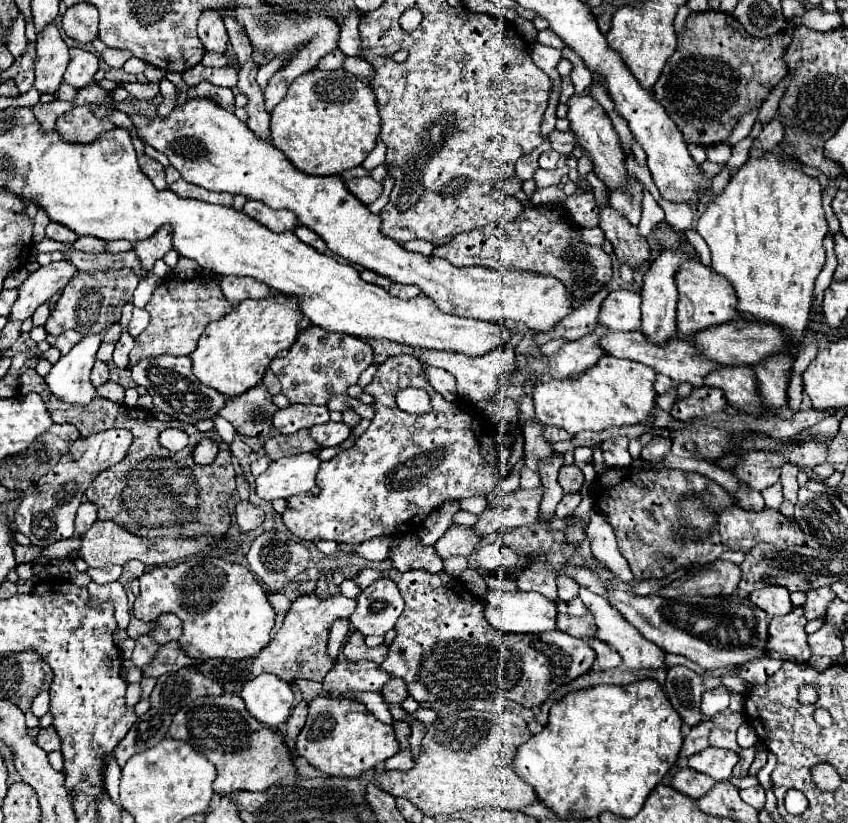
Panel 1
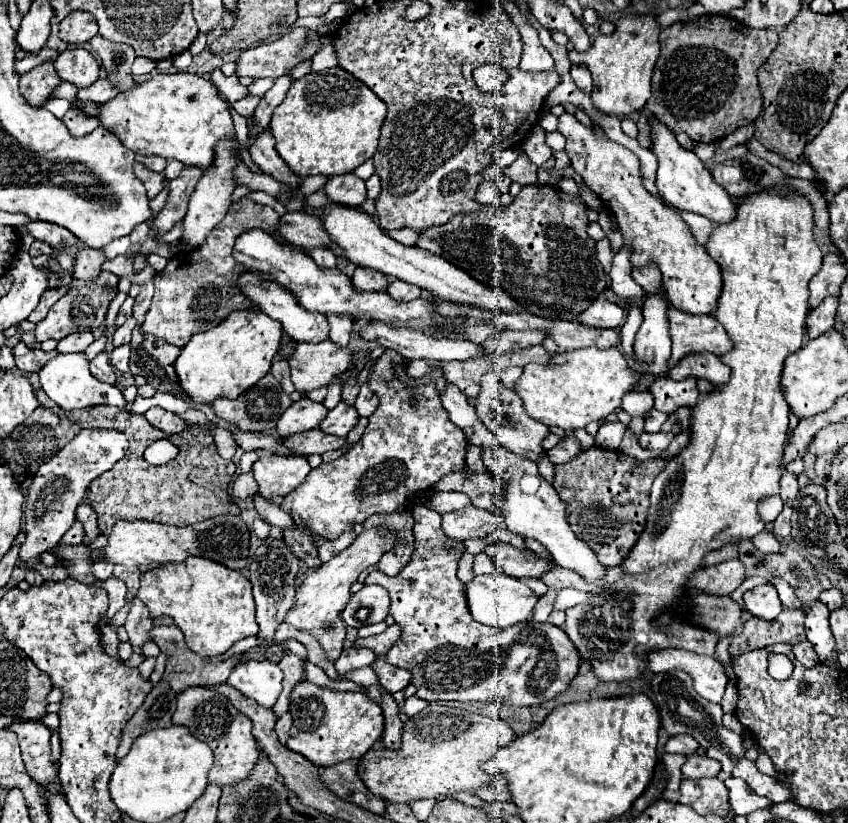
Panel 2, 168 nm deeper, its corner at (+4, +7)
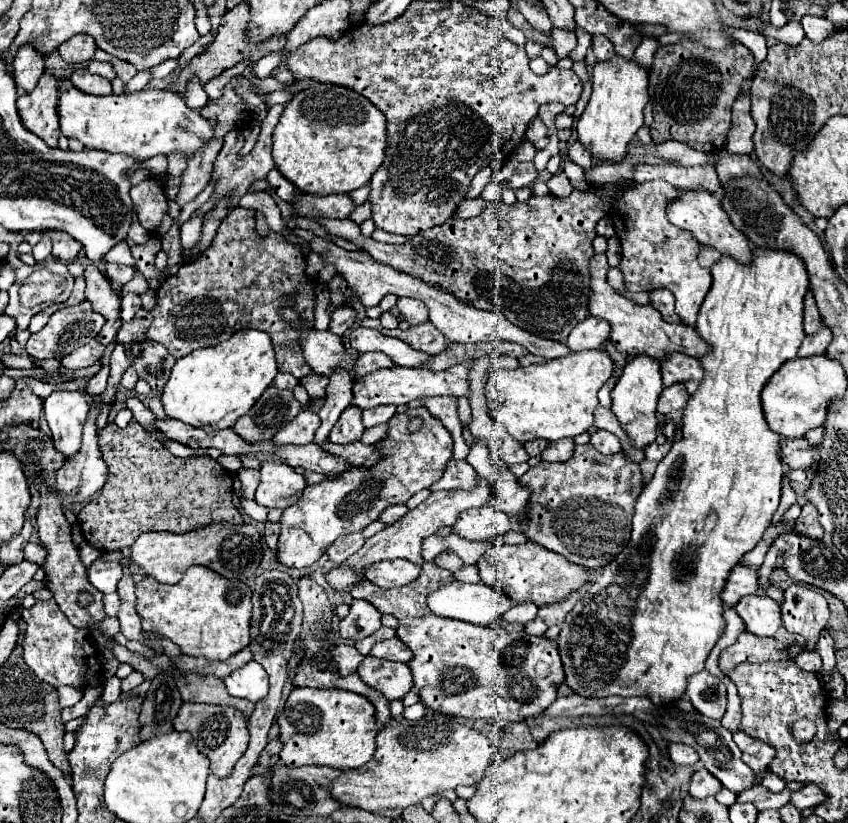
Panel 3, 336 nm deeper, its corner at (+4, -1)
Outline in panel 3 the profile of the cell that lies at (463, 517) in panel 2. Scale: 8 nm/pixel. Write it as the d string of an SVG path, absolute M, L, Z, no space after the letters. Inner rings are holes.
M488 504L462 512L454 526L454 532L466 540L486 540L508 530L512 530L512 520L500 508Z

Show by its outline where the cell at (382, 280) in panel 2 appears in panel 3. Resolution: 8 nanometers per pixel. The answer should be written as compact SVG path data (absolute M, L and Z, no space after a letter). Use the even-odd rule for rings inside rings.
M344 306L344 308L338 308L332 312L332 320L330 320L330 326L328 330L332 334L338 334L338 336L344 336L348 328L352 328L352 324L356 322L356 312L352 306Z

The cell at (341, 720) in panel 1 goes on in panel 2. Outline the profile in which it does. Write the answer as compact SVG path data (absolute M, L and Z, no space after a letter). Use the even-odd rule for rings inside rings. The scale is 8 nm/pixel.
M304 680L292 692L290 712L294 724L286 746L316 766L330 766L352 758L362 758L382 740L384 734L382 708L360 692L334 692Z

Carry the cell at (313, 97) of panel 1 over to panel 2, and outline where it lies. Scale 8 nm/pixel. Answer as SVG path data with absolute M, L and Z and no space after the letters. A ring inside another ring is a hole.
M336 66L322 72L310 72L304 78L294 80L288 90L288 96L272 114L270 132L276 138L278 154L294 174L336 176L336 174L352 172L364 160L374 156L384 118L386 118L386 104L364 82L360 82L350 72Z

